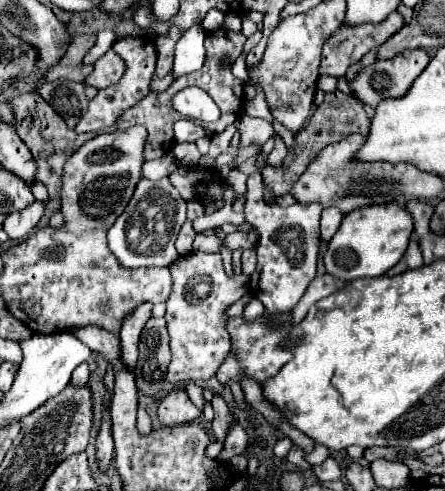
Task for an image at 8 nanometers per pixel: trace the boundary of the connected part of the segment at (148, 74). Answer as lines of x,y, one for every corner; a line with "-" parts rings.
151,37
121,39
113,45
113,51
119,53
119,57
125,61
127,71
125,71
125,75
121,77
121,81
117,85
111,85
111,87
99,91
97,97
89,103
87,113
81,117
81,121
75,127
75,131
79,131
79,133
99,131
103,127
115,125
119,113
137,105
147,93
151,93
151,77
153,77
153,71
155,71
155,43
153,43
153,39

